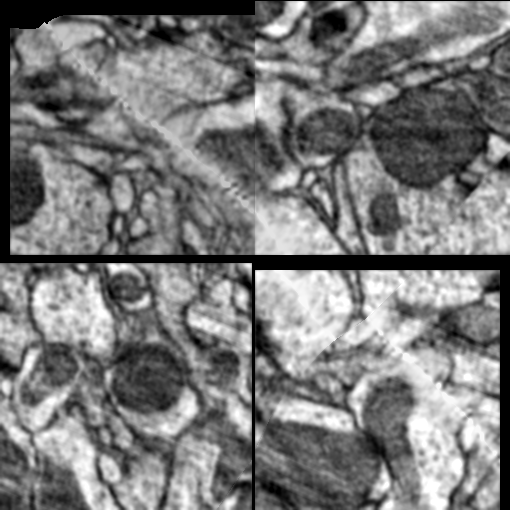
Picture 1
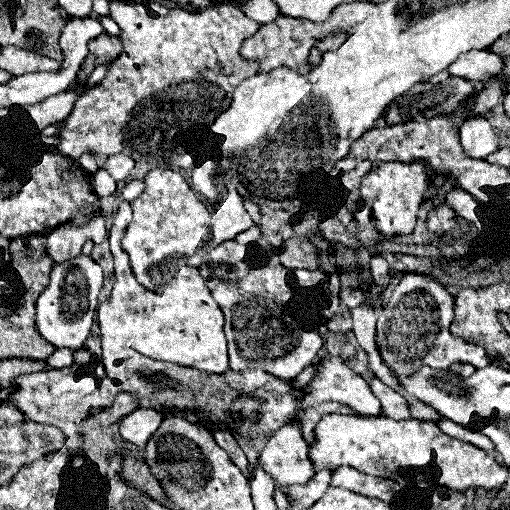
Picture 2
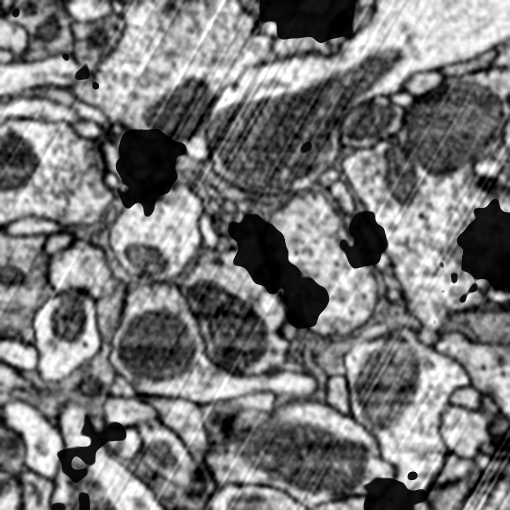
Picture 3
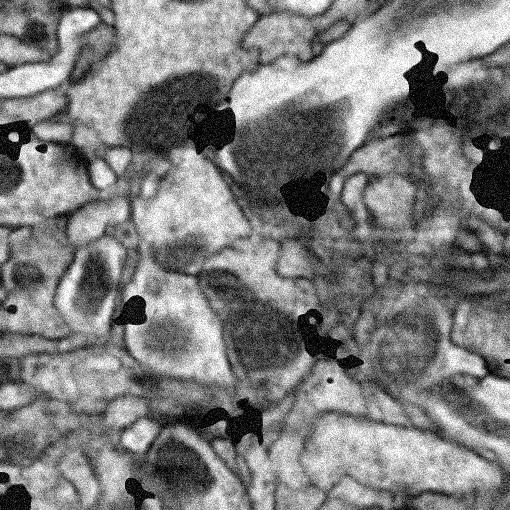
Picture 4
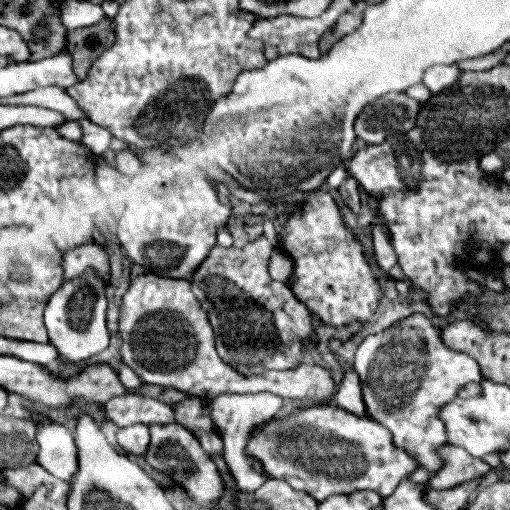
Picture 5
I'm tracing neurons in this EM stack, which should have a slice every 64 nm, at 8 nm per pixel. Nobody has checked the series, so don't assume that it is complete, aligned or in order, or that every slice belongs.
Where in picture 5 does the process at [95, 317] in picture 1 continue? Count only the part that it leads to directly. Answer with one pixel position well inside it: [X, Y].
[93, 257]

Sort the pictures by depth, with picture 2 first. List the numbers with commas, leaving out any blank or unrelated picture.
2, 4, 5, 3, 1

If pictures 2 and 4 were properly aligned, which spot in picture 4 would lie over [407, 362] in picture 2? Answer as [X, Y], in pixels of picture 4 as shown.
[408, 371]

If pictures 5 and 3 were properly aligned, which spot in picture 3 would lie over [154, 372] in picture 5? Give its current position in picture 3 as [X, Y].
[146, 376]

